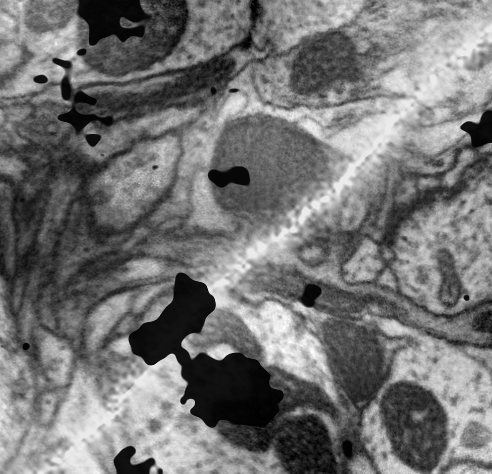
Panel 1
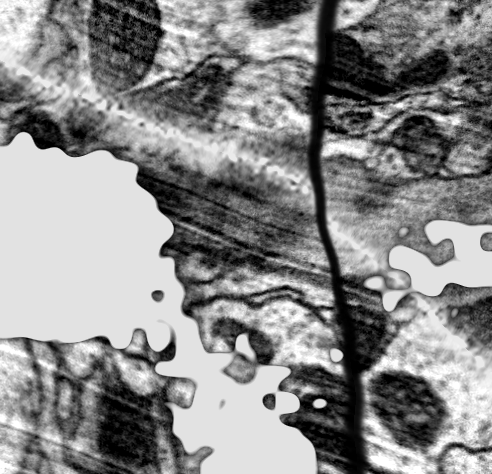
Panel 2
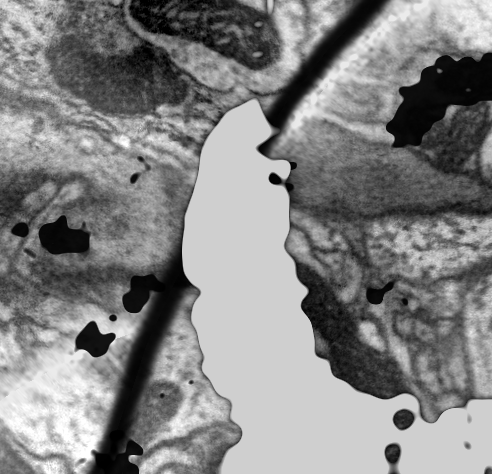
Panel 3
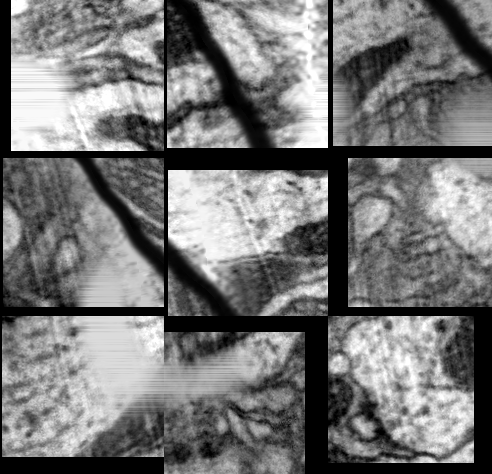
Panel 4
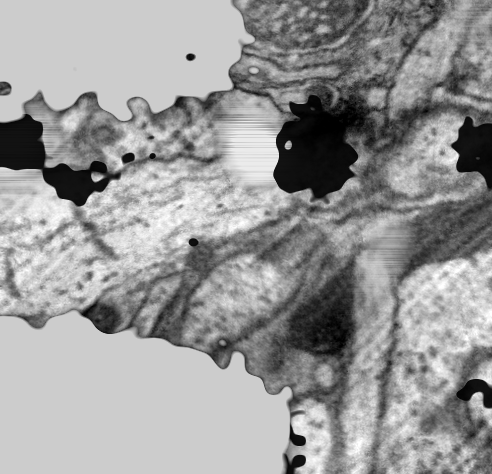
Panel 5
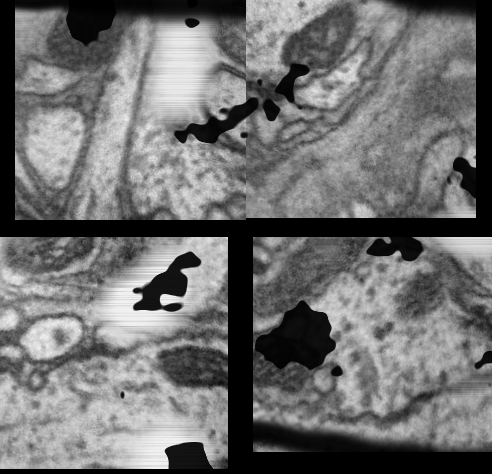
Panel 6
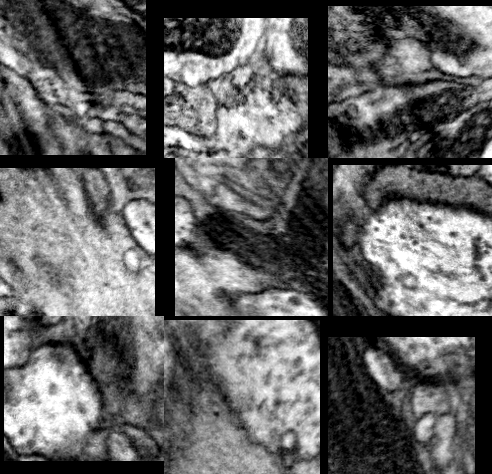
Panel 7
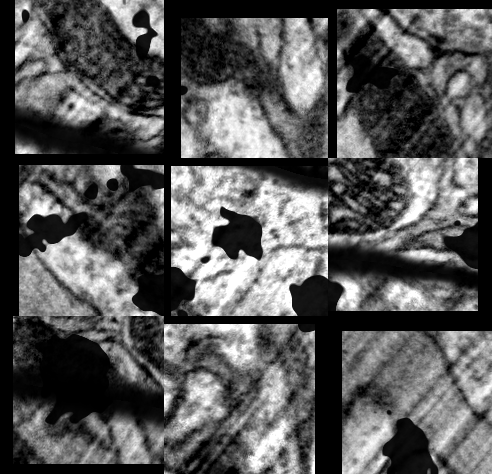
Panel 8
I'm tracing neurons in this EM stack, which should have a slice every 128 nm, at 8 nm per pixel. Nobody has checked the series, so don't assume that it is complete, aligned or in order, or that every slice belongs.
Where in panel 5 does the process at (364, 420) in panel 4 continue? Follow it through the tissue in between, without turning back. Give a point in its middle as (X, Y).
(71, 121)

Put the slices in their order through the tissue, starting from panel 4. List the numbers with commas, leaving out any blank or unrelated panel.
4, 6, 5, 8, 7, 3, 2, 1

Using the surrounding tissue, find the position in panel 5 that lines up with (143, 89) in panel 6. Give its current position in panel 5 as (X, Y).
(392, 383)

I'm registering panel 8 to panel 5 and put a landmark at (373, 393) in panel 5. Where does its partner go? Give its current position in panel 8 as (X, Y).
(279, 374)

